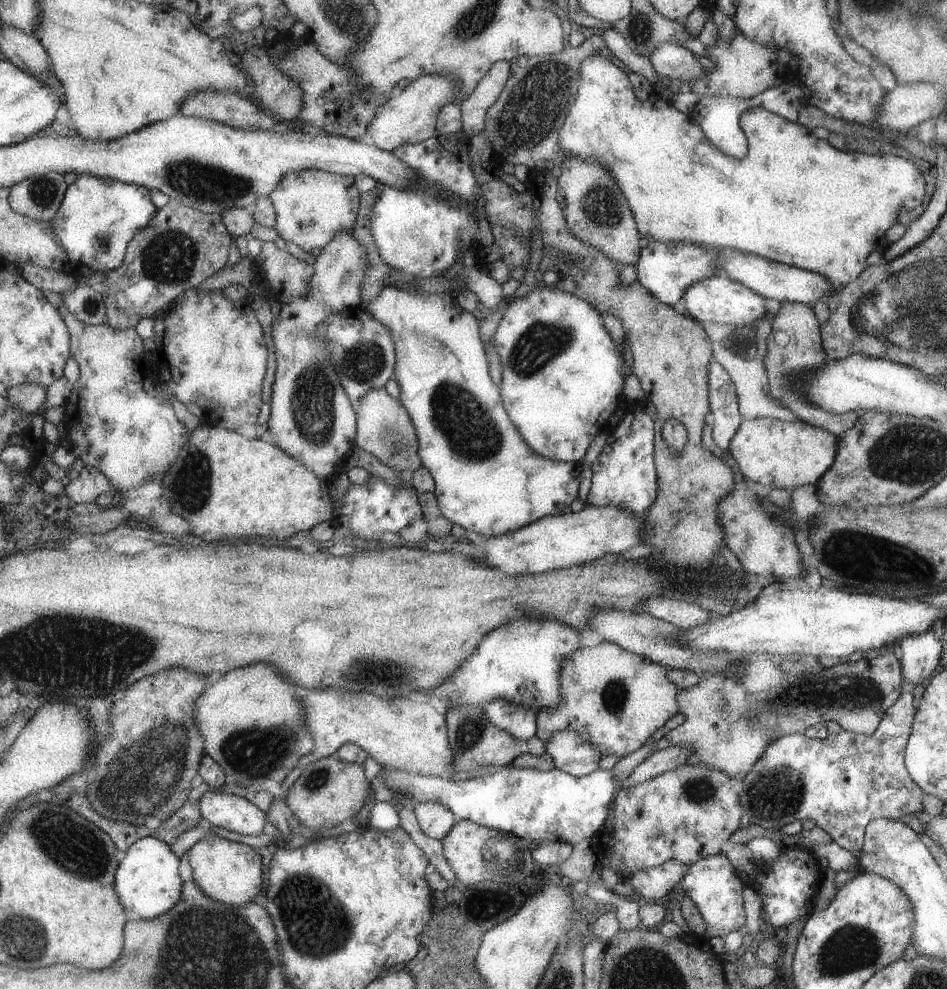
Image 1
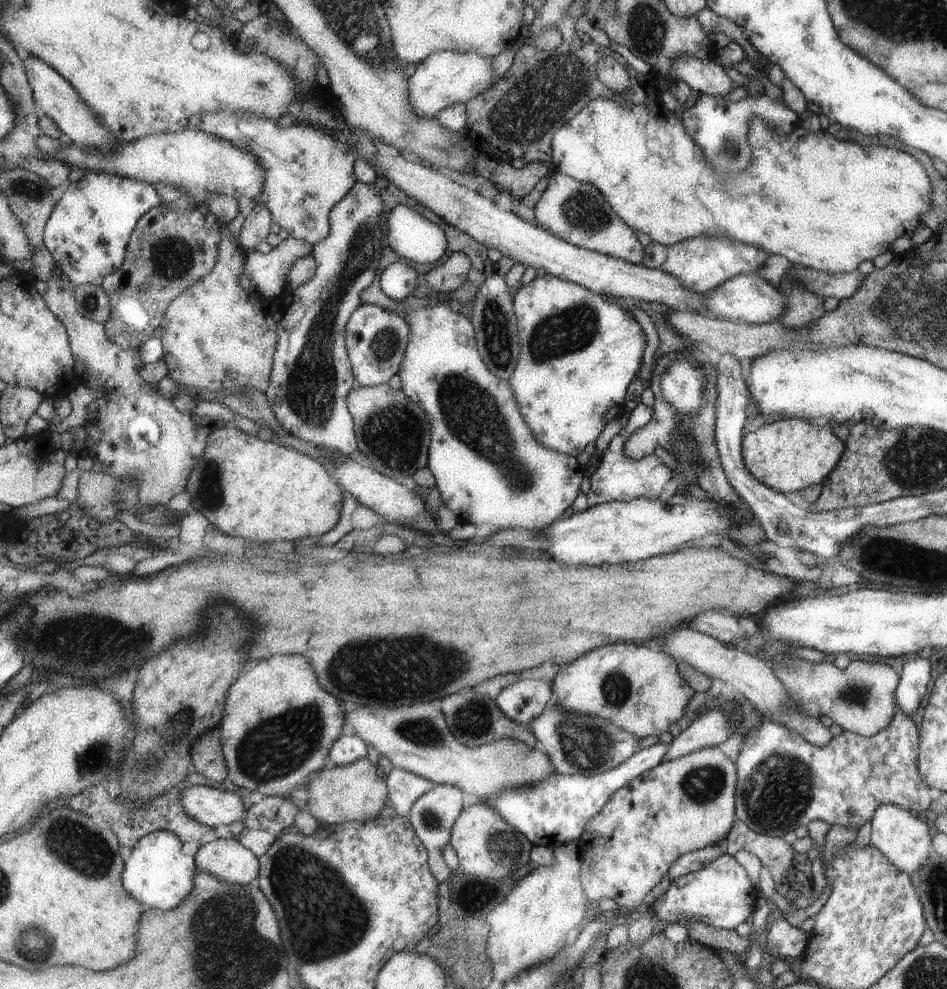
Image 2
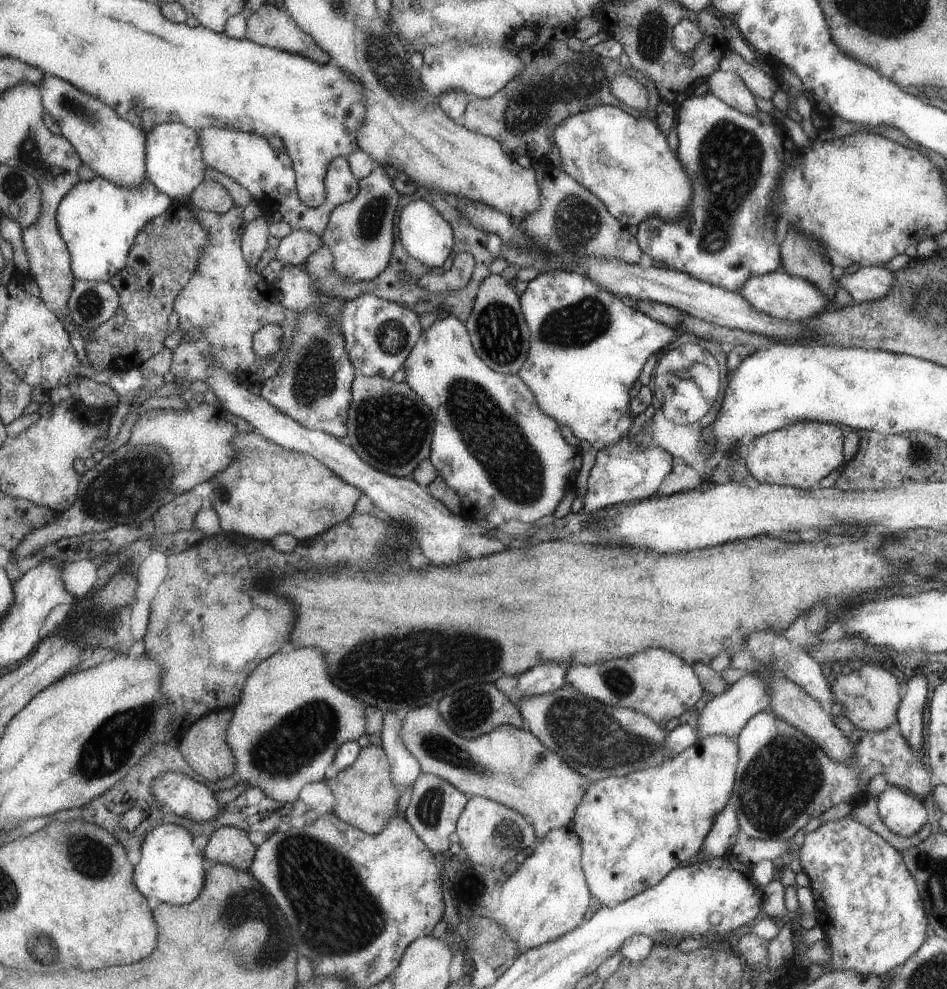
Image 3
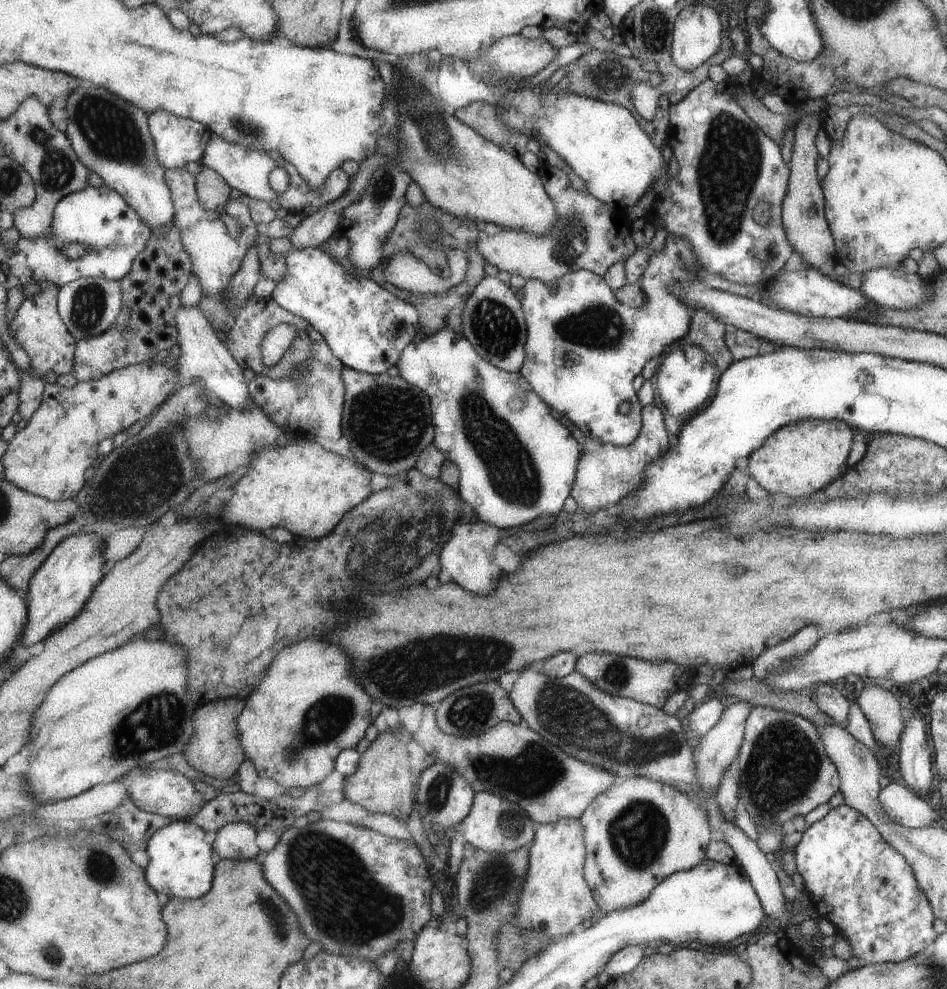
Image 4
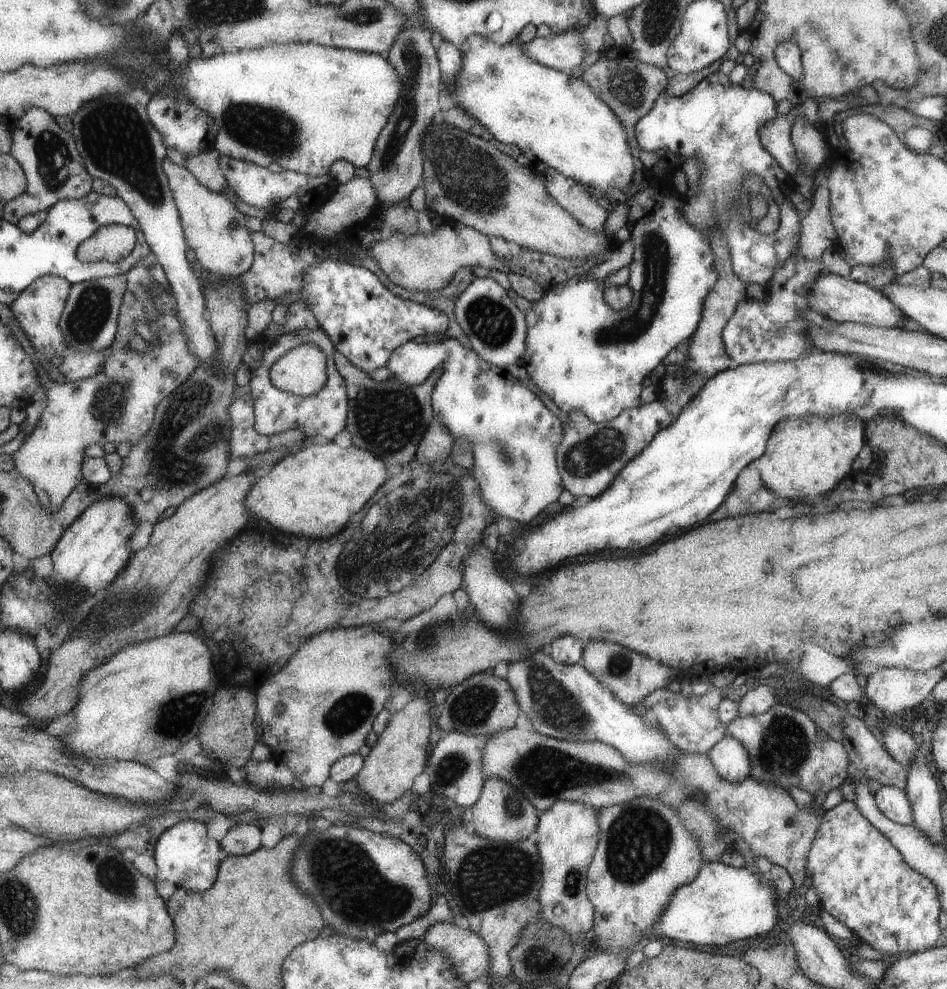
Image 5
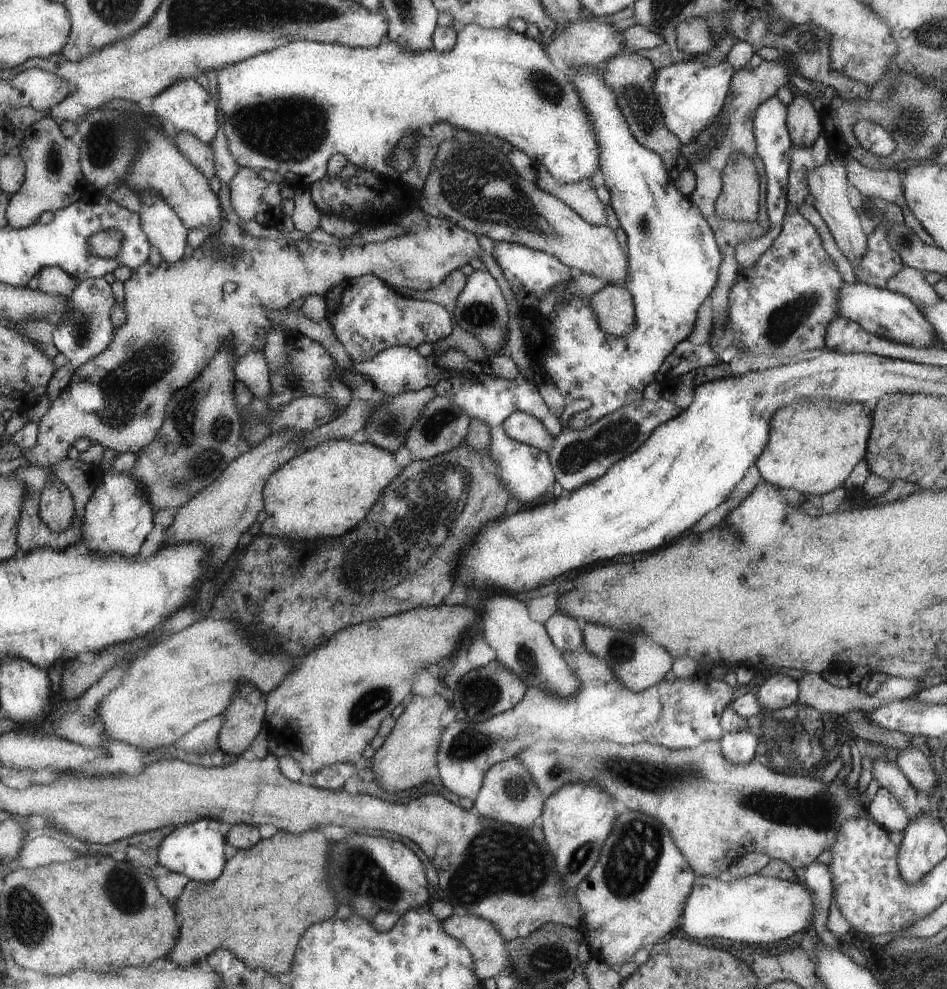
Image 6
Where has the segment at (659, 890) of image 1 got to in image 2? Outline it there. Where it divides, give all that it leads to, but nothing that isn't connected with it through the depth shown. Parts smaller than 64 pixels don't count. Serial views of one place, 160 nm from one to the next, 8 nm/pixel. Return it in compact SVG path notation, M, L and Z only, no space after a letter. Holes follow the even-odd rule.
M721 841L720 843L707 845L706 847L689 852L686 855L679 856L679 859L676 859L666 872L668 880L671 882L671 880L675 880L677 876L683 876L700 870L705 864L709 864L713 858L725 854L725 841Z

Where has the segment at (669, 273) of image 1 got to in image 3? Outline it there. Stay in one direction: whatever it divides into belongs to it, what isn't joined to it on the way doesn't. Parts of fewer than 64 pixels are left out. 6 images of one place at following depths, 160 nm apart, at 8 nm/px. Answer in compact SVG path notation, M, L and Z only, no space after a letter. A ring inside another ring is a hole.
M709 90L701 94L701 96L691 95L688 98L684 98L677 110L677 114L674 114L673 122L676 123L675 132L678 138L677 157L681 161L681 164L685 166L686 172L689 173L690 180L693 181L693 202L691 202L690 210L686 212L686 215L674 221L661 220L657 215L646 216L646 219L643 219L638 224L635 238L638 240L643 254L647 254L653 260L664 262L666 264L665 268L675 269L703 282L724 288L728 291L738 292L742 284L750 277L762 275L763 273L768 273L781 267L781 248L777 246L777 242L775 241L776 220L770 215L770 205L774 197L778 194L776 184L778 183L779 173L784 168L784 160L788 156L791 156L790 150L795 147L795 144L791 141L783 124L778 121L777 114L766 114L759 110L753 116L743 114L727 106L722 100L719 100L714 94L711 94Z

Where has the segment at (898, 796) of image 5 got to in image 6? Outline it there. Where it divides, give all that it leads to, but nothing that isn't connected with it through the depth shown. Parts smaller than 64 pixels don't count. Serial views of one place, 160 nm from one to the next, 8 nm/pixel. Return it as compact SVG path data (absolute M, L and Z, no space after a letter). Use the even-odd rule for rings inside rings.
M879 787L870 802L866 802L867 812L878 825L889 831L904 830L909 818L894 793Z

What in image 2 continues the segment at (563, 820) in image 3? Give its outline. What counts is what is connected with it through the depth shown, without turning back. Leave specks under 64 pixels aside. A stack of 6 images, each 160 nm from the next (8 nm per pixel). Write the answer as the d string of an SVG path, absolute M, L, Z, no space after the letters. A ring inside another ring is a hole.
M432 702L386 709L363 707L351 710L351 706L348 706L345 709L344 716L346 718L346 731L344 732L353 733L366 745L373 746L379 756L386 756L390 760L393 767L414 772L435 784L445 783L459 787L469 794L474 794L479 799L495 797L501 791L529 787L546 779L549 775L555 774L546 753L543 753L537 747L529 748L524 742L512 738L497 739L477 748L469 748L466 745L459 744L446 724L446 717Z

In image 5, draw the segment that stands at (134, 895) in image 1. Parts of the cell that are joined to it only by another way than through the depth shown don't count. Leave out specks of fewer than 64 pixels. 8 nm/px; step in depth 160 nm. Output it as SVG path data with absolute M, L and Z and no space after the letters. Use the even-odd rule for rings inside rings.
M198 819L179 821L166 830L156 845L154 856L157 866L157 878L170 880L178 887L194 891L207 890L217 874L219 866L219 844L205 834L205 826Z

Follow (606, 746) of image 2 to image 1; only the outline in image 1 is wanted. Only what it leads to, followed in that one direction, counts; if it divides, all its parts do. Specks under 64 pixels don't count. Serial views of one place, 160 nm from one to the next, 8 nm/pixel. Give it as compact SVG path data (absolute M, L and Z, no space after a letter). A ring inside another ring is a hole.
M572 729L557 732L545 746L553 759L554 769L573 777L590 775L598 769L598 763L604 756L598 747L582 740Z

